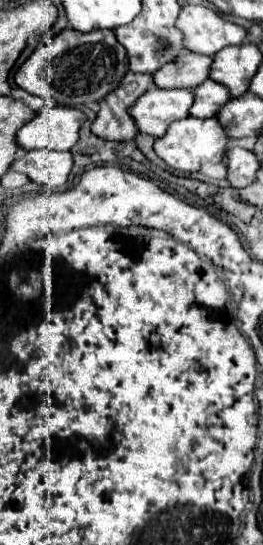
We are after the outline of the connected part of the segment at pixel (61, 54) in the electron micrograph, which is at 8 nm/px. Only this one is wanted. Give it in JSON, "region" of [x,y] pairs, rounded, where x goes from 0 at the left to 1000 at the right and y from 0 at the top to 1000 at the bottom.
{"region":[[[278,51],[232,55],[224,70],[194,66],[186,110],[163,125],[163,139],[194,158],[194,180],[232,194],[308,194],[331,187],[376,187],[399,172],[437,165],[490,128],[483,103],[468,84],[437,73],[430,55],[361,55],[361,59],[285,59]]]}

